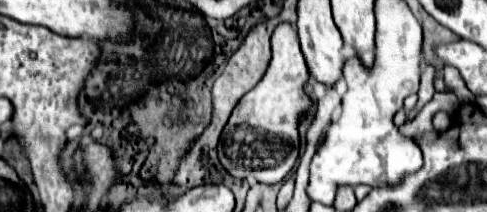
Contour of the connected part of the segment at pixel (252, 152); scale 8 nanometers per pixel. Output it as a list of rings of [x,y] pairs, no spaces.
[[[279,24],[271,38],[271,60],[259,84],[249,90],[235,106],[217,146],[221,166],[237,180],[277,184],[293,168],[299,156],[299,114],[311,106],[303,92],[309,80],[309,70],[299,48],[295,26]]]

